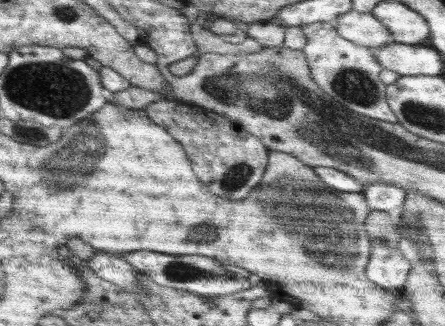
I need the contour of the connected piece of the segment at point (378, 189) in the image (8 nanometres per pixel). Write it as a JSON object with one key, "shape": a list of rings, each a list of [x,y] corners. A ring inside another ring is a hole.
{"shape":[[[370,183],[364,190],[367,204],[371,211],[386,211],[396,214],[404,204],[407,192],[390,183]]]}

